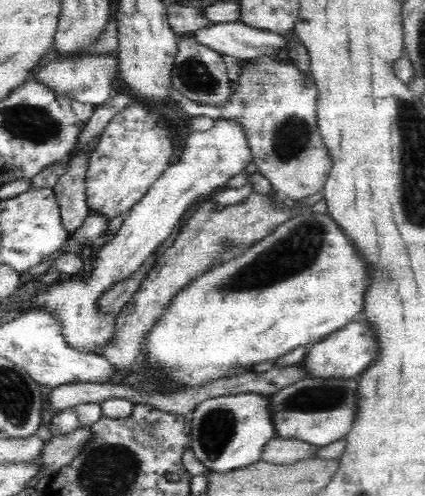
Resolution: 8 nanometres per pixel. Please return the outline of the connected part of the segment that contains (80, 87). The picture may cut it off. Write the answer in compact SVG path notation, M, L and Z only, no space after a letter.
M116 52L81 57L57 58L46 66L35 66L31 72L31 80L37 81L43 86L49 86L57 95L65 95L75 102L83 102L86 105L104 105L111 99L113 81L120 72L119 60Z

